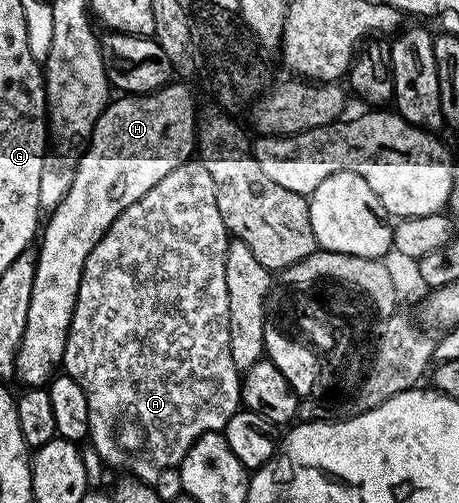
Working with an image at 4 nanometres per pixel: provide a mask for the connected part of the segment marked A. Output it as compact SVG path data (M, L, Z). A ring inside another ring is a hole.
M187 162L181 164L176 170L172 170L168 174L168 178L160 178L160 182L156 182L156 186L152 186L152 190L148 190L148 194L144 194L144 198L140 198L140 202L132 202L132 206L128 206L128 210L124 210L120 214L120 218L116 218L116 222L112 222L112 226L104 234L104 238L100 238L100 242L96 242L96 246L92 250L92 254L88 254L88 262L84 262L84 274L80 278L80 290L76 298L76 306L72 314L72 322L70 323L70 333L68 334L68 342L64 350L64 358L61 362L61 367L64 369L65 375L70 376L80 386L80 390L84 390L84 394L88 398L88 422L90 424L110 424L108 430L108 438L104 438L104 452L99 452L102 463L109 466L111 469L123 468L123 473L137 476L138 479L147 482L153 482L158 479L158 476L164 470L169 468L178 468L182 460L188 454L190 447L194 445L195 440L199 440L206 432L222 432L234 415L240 411L242 402L242 382L240 379L240 370L232 362L232 350L228 350L228 282L224 278L224 262L226 261L226 246L228 243L228 233L221 221L219 207L216 206L216 184L212 180L211 174L204 170L204 166L199 162ZM178 192L186 192L196 198L196 208L204 208L204 212L208 212L208 226L202 228L202 224L180 224L178 228Z

